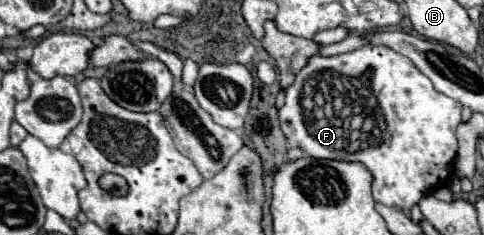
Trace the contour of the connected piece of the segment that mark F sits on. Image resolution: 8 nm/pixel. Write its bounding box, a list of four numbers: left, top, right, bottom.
[279,45,461,211]

